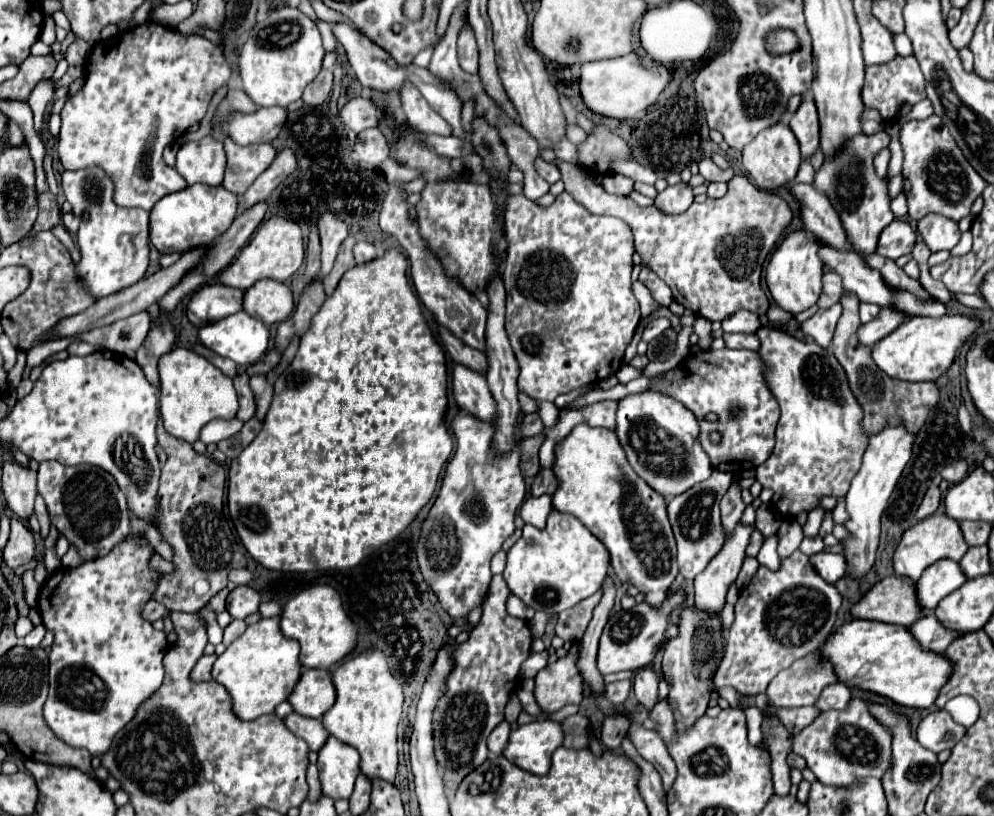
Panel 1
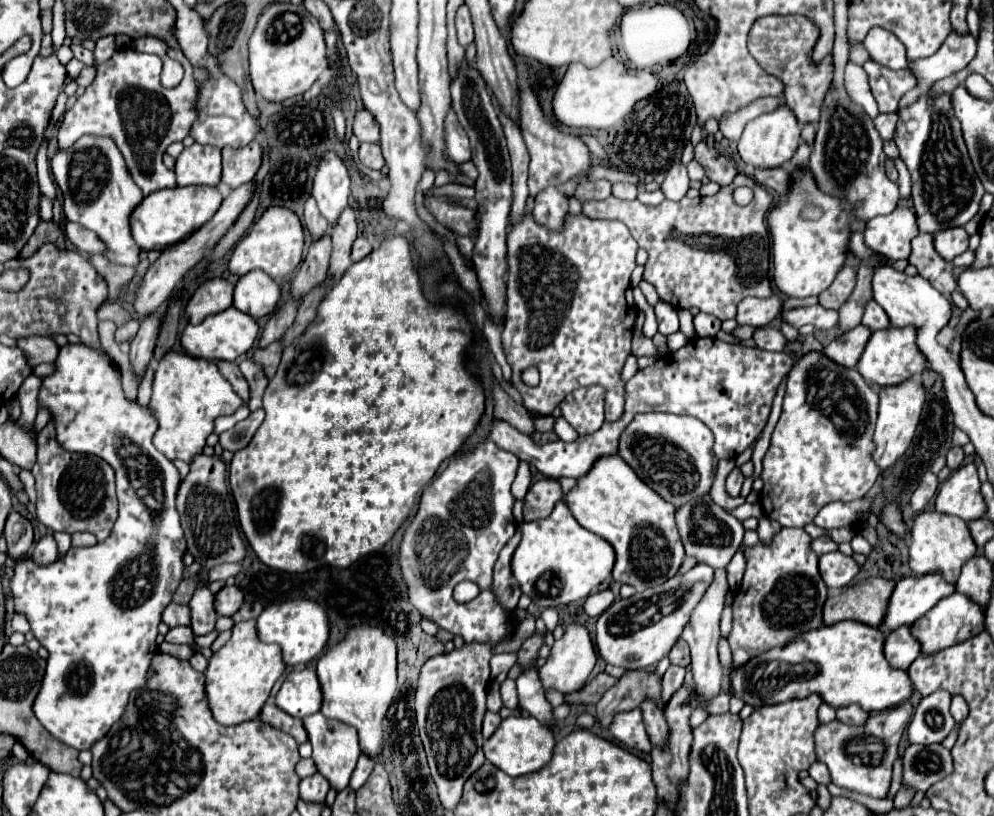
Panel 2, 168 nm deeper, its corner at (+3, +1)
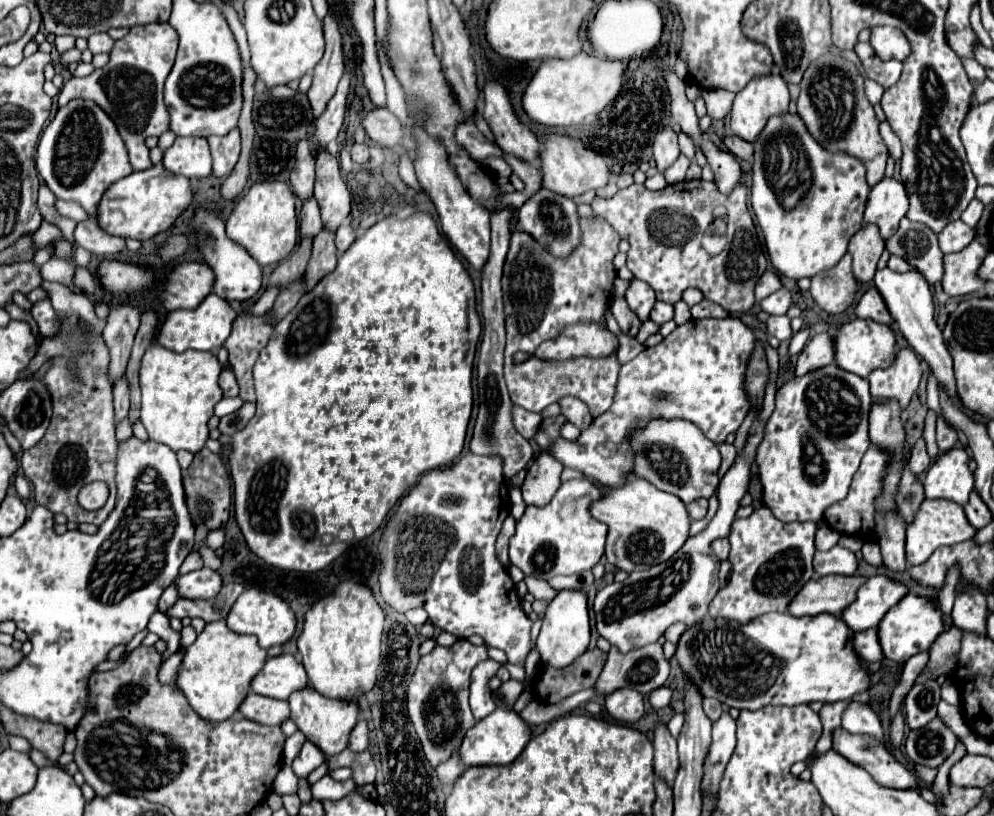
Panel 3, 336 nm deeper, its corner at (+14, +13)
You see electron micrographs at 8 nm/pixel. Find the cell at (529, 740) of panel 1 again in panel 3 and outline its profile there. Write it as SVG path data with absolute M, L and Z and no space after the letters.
M496 708L492 714L482 718L476 726L472 726L466 732L466 738L460 748L460 758L466 766L482 766L482 764L484 766L488 764L504 766L504 764L514 762L520 756L520 752L526 748L530 738L532 738L530 726L514 710Z

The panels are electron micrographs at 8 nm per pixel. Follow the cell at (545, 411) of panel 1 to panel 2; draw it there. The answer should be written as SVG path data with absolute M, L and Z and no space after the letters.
M557 418L555 420L555 432L557 432L557 436L563 440L563 442L573 442L573 440L577 440L579 438L579 434L567 424L567 420L565 418Z

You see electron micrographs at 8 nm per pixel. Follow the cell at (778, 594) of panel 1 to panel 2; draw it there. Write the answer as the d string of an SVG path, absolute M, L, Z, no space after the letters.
M781 528L773 536L771 544L763 544L759 540L755 546L741 546L743 554L745 554L747 570L745 570L745 576L743 576L741 592L735 594L733 628L731 628L729 638L727 638L729 646L731 646L731 652L733 652L733 664L741 666L749 658L759 656L761 652L765 652L773 646L787 644L789 640L793 640L801 632L823 626L821 612L823 612L823 604L827 600L827 586L821 580L821 574L819 574L819 568L817 568L819 556L811 550L811 540L813 538L803 528Z

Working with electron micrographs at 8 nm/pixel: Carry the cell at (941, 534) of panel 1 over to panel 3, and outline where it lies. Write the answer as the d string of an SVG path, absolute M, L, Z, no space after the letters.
M924 500L914 514L914 520L906 528L906 560L910 566L924 564L932 552L940 546L952 546L970 540L976 534L976 530L968 524L964 510L960 504L950 500Z

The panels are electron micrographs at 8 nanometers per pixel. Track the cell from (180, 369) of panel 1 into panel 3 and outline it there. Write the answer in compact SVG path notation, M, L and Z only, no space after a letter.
M152 344L140 366L140 388L142 388L142 408L140 420L148 432L148 438L170 446L174 452L188 450L198 452L206 438L206 422L214 414L214 404L222 400L222 388L218 386L218 374L222 366L214 352L170 352Z

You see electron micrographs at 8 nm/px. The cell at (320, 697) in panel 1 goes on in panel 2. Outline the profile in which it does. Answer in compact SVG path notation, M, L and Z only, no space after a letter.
M297 668L281 684L275 694L275 704L295 718L305 718L319 712L321 708L321 688L315 670Z

